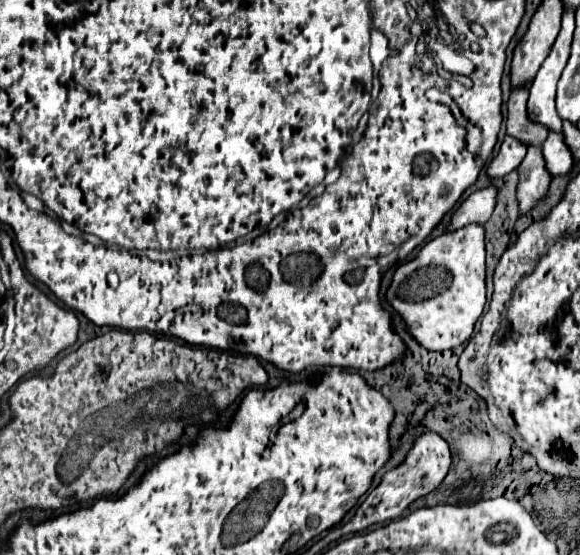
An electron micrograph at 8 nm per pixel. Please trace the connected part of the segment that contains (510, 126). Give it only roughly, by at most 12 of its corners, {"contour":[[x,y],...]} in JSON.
{"contour":[[529,85],[513,87],[507,133],[525,145],[541,145],[547,129],[527,117]]}

